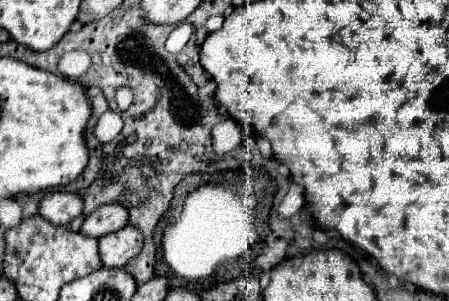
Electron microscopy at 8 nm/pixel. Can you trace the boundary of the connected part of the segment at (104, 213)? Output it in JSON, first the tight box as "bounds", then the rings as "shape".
{"bounds":[80,204,128,238],"shape":[[[104,204],[86,216],[80,232],[86,236],[100,238],[104,234],[116,232],[128,224],[128,210],[122,204]]]}

